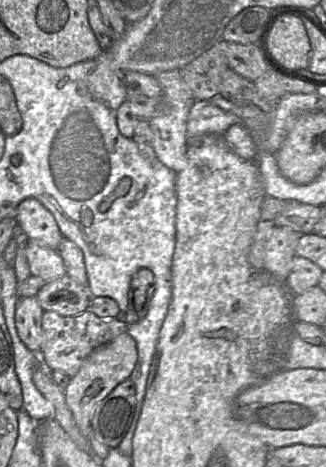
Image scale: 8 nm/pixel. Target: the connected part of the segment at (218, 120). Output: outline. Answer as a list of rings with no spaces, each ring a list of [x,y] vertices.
[[[210,100],[194,101],[188,114],[188,144],[204,135],[224,135],[235,124],[243,124],[241,118],[222,110]]]

